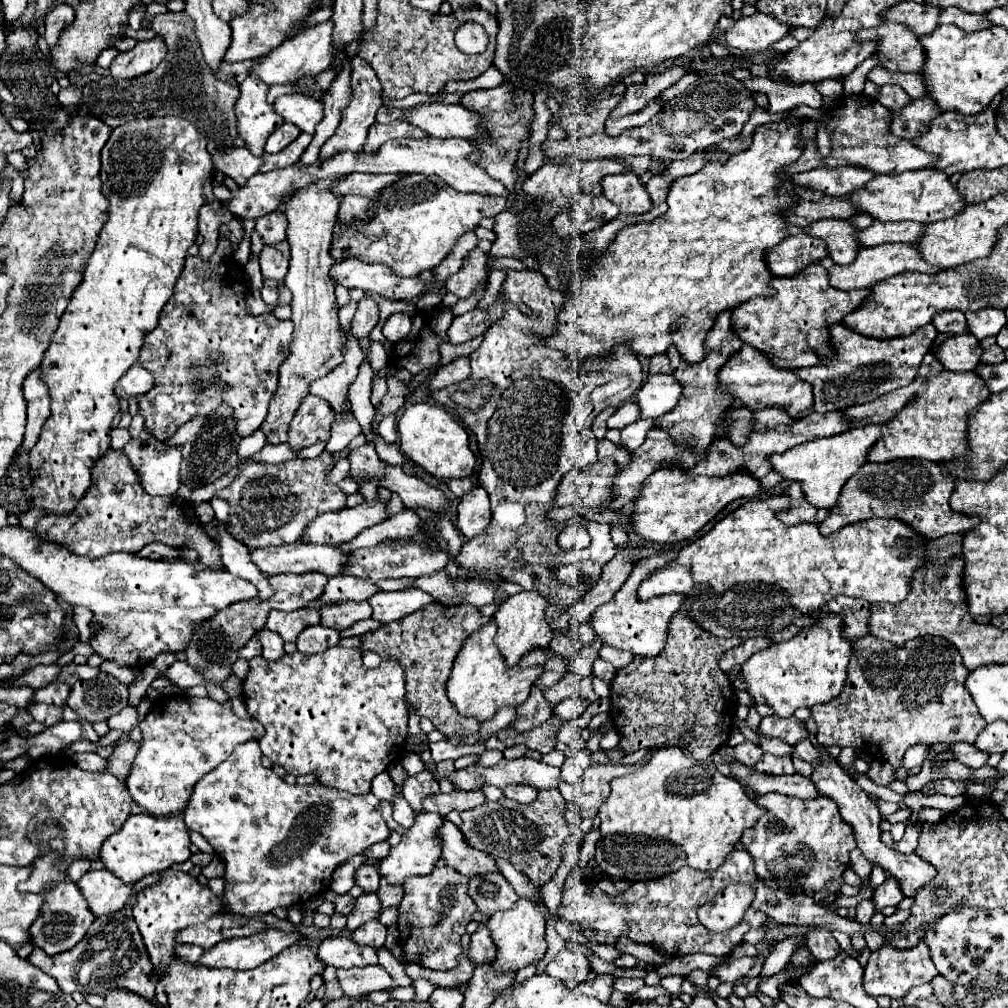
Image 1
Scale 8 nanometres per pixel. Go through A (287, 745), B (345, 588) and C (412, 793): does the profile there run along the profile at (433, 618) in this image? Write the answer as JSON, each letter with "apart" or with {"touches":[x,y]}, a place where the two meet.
{"A":{"touches":[404,677]},"B":"apart","C":"apart"}

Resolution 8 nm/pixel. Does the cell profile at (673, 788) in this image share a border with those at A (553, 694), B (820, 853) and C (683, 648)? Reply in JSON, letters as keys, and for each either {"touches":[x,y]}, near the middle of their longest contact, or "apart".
{"A":"apart","B":{"touches":[754,824]},"C":{"touches":[694,756]}}

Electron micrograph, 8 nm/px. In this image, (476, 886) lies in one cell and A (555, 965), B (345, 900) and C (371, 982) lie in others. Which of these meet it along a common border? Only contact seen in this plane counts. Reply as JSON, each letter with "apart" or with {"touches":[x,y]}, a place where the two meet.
{"A":"apart","B":"apart","C":"apart"}

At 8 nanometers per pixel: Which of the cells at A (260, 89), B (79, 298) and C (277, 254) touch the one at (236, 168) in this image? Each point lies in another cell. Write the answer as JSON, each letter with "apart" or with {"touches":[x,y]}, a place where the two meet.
{"A":{"touches":[252,152]},"B":{"touches":[212,161]},"C":"apart"}

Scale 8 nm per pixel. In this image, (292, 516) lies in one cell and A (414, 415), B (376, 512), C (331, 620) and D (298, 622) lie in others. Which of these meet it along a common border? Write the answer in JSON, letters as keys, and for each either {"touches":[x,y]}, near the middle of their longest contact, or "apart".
{"A":"apart","B":{"touches":[319,515]},"C":"apart","D":"apart"}

